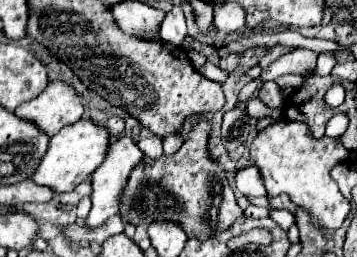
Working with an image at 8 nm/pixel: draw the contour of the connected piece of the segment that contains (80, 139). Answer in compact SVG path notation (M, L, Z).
M80 119L74 125L64 127L60 133L56 133L50 143L48 151L42 157L40 165L32 173L32 181L44 187L50 187L54 193L68 193L76 189L88 175L92 175L100 163L104 161L106 145L108 145L108 129L92 123L90 119Z

